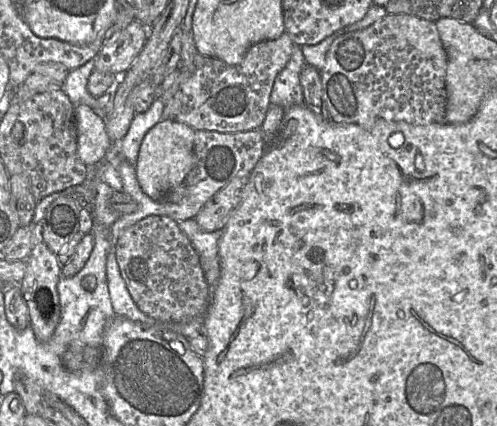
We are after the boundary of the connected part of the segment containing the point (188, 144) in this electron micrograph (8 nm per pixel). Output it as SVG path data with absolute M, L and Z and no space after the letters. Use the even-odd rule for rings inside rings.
M162 119L145 135L137 161L136 175L146 195L155 201L162 199L185 179L194 162L194 139L196 130L187 124Z

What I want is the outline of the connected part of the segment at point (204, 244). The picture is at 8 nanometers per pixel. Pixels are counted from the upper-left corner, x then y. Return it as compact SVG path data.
M192 219L178 222L180 230L187 236L198 253L205 279L210 287L210 297L220 277L218 244L222 230L207 232L201 229L197 221Z

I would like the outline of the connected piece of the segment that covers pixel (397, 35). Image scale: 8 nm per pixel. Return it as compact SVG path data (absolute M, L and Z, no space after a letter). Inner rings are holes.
M387 14L371 26L333 41L320 72L330 121L370 128L378 119L415 125L444 123L448 58L435 22Z

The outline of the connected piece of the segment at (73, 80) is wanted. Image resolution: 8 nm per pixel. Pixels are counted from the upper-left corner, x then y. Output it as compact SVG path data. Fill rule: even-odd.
M91 59L82 66L69 71L62 90L69 97L72 105L85 104L93 110L98 109L98 97L91 96L87 89L88 79L94 67L95 60Z

